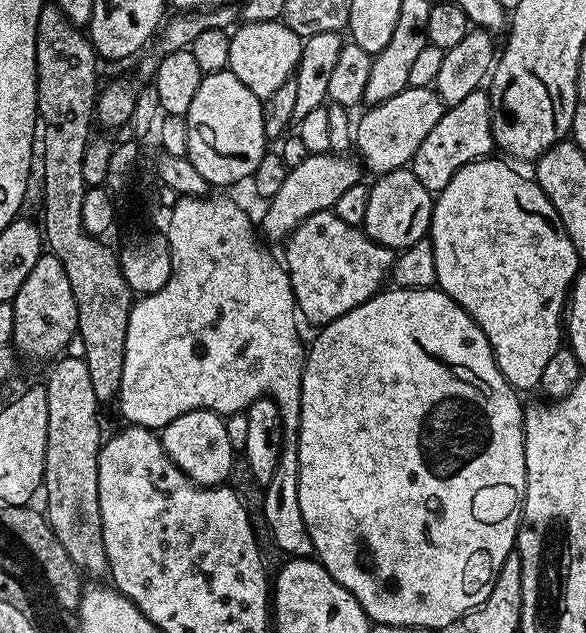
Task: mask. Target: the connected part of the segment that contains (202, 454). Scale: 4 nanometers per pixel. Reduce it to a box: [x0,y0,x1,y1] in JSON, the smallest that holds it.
[160,410,236,486]

